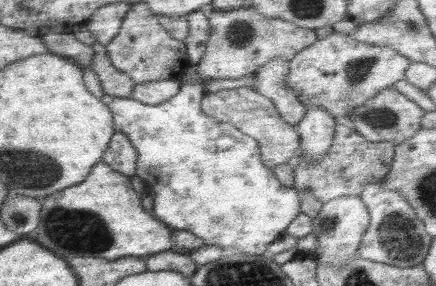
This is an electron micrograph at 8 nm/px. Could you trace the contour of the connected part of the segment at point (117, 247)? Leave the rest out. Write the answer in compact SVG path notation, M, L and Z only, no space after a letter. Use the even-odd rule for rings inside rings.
M96 164L84 181L64 189L64 192L42 200L40 222L36 228L36 242L56 252L56 256L113 261L124 256L146 257L172 248L176 230L144 211L141 196L134 191L131 178L115 172L108 164Z

